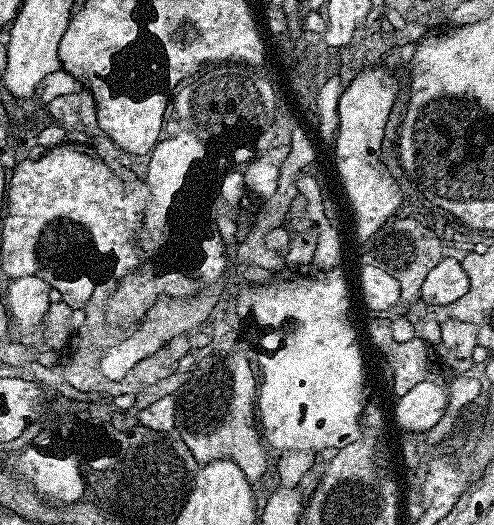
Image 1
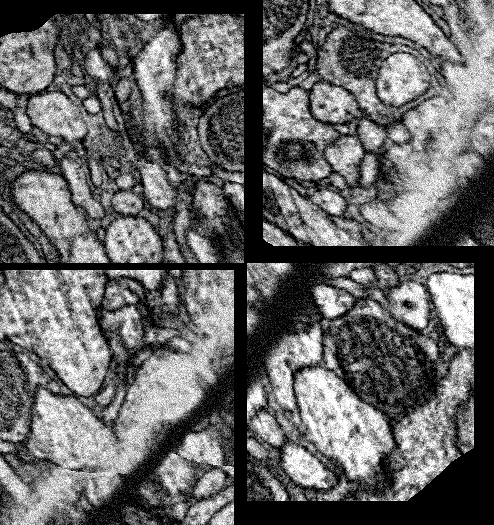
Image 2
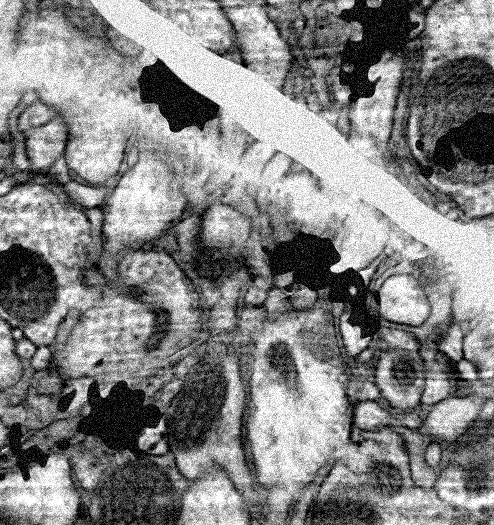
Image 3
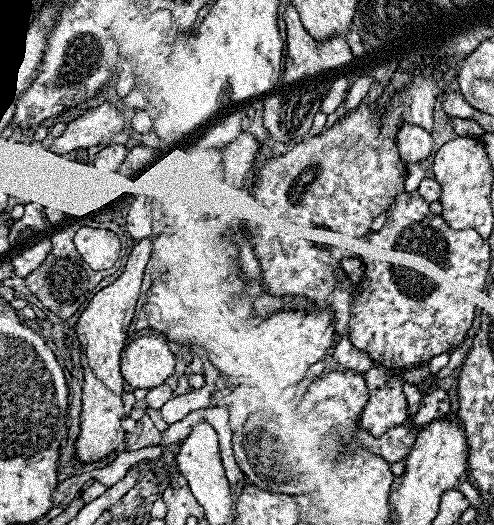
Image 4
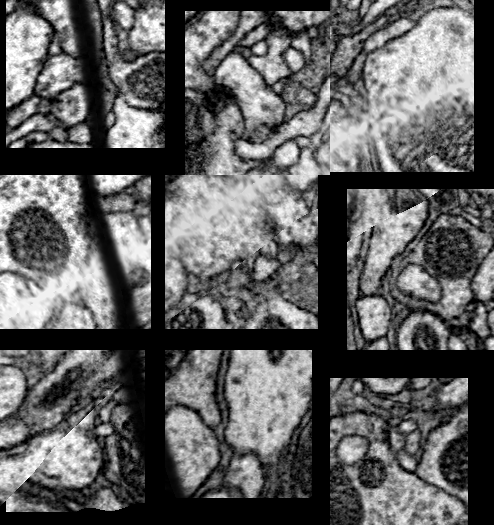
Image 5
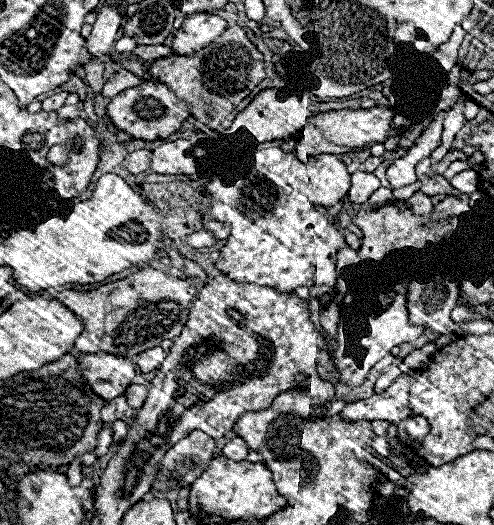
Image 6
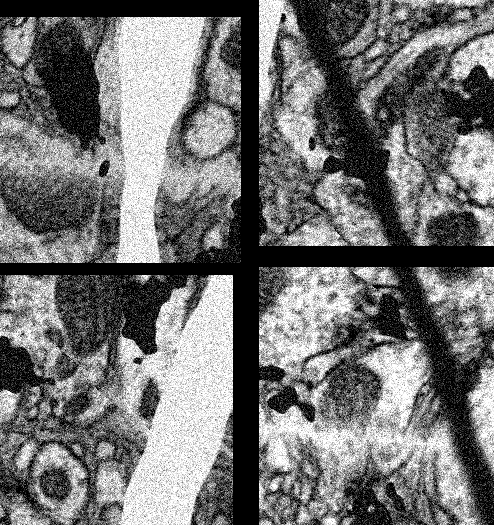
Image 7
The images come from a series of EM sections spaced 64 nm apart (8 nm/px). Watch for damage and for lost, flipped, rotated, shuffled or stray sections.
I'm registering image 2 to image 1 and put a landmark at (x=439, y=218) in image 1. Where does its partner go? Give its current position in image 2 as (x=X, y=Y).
(x=306, y=43)

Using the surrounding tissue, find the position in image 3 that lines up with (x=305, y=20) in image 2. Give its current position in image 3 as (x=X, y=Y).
(x=432, y=183)

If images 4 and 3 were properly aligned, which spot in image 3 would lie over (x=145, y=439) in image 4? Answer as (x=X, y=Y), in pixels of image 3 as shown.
(x=327, y=78)

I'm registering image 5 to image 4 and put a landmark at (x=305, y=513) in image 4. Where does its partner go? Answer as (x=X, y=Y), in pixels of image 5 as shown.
(x=120, y=46)

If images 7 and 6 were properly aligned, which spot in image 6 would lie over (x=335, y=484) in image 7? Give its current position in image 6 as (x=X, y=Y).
(x=445, y=223)

